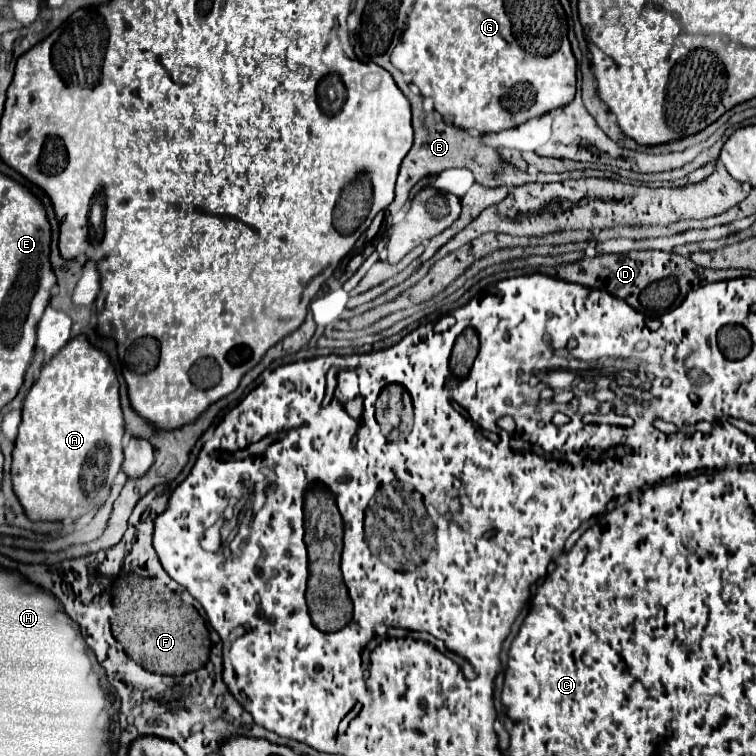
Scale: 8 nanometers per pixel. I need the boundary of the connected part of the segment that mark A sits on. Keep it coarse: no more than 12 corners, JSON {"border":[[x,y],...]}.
{"border":[[80,334],[24,400],[32,520],[96,510],[122,468],[120,382]]}

